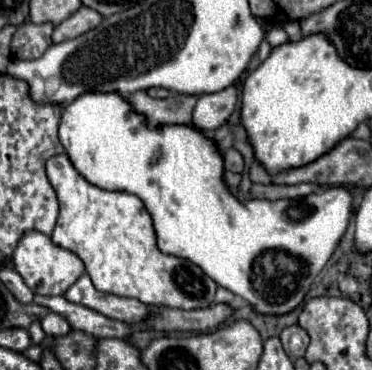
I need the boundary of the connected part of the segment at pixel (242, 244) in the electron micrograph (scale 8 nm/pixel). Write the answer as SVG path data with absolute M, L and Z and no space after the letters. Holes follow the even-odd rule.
M83 93L69 103L61 113L59 141L75 169L89 183L107 191L127 191L141 197L153 217L157 245L163 253L195 263L219 287L239 295L261 315L287 315L303 303L353 215L353 195L347 187L325 187L299 199L239 201L223 183L221 153L211 139L197 133L197 129L189 129L189 125L149 127L145 117L133 113L117 93ZM157 151L161 151L161 159L157 165L151 165L151 157Z

